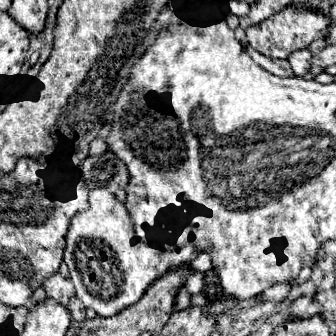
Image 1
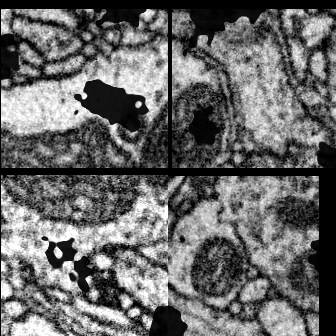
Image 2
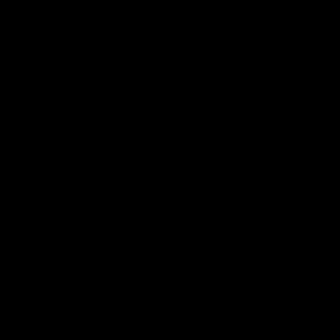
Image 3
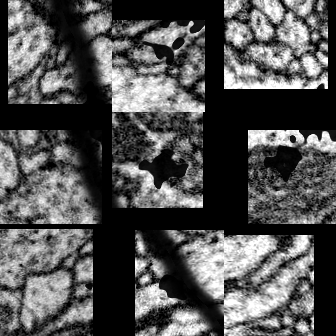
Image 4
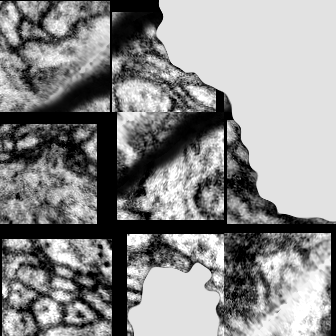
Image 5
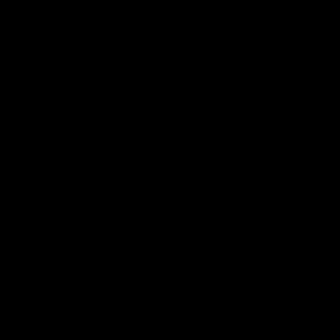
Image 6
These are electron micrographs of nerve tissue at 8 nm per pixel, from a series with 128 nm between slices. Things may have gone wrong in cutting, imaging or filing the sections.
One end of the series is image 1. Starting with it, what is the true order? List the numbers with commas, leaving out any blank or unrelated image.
1, 2, 4, 5

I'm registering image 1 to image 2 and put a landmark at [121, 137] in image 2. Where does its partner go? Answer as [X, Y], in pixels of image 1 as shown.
[214, 122]

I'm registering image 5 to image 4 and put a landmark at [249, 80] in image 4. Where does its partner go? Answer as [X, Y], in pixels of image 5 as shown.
[72, 30]

